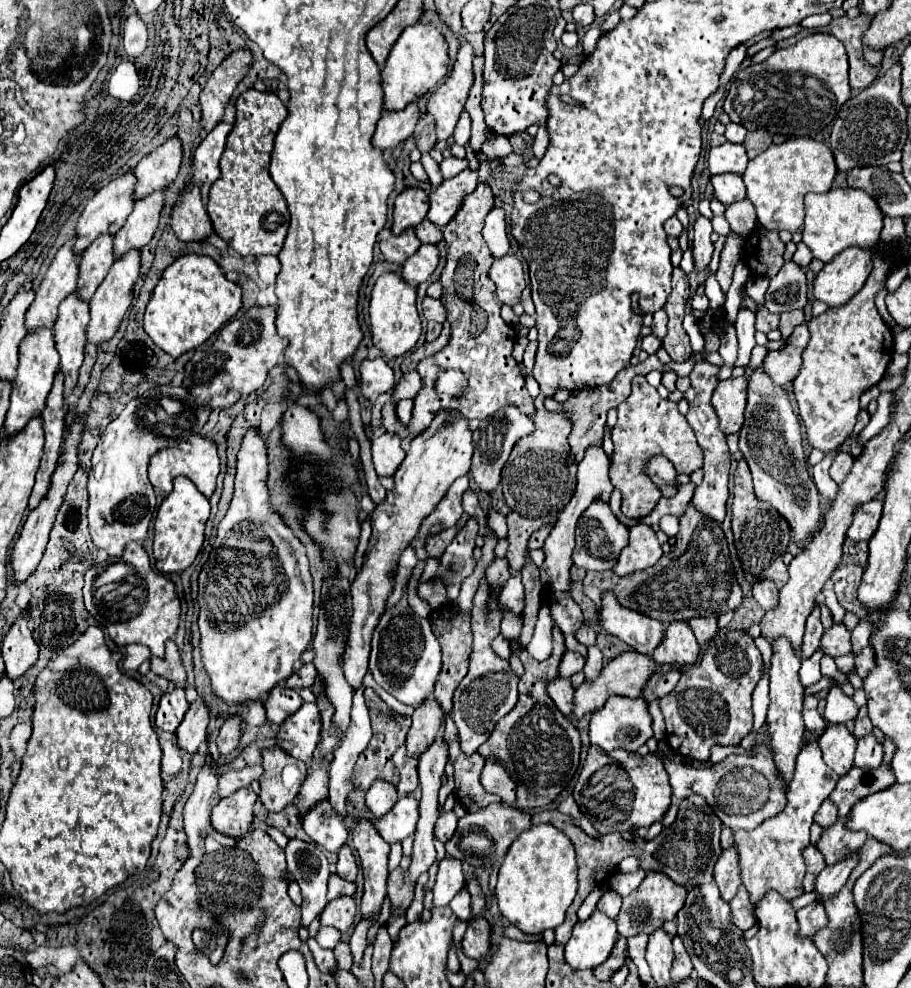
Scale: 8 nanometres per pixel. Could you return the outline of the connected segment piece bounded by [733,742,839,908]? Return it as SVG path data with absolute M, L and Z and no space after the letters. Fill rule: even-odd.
M817 742L805 744L797 756L793 780L787 788L787 804L785 808L773 816L763 820L755 830L737 830L733 832L733 846L739 854L739 868L741 868L741 882L749 892L749 902L755 908L757 902L769 892L779 892L785 900L793 900L803 894L803 876L805 876L805 860L803 848L809 842L809 826L813 824L813 816L819 810L819 804L829 798L837 784L835 772L823 762Z

